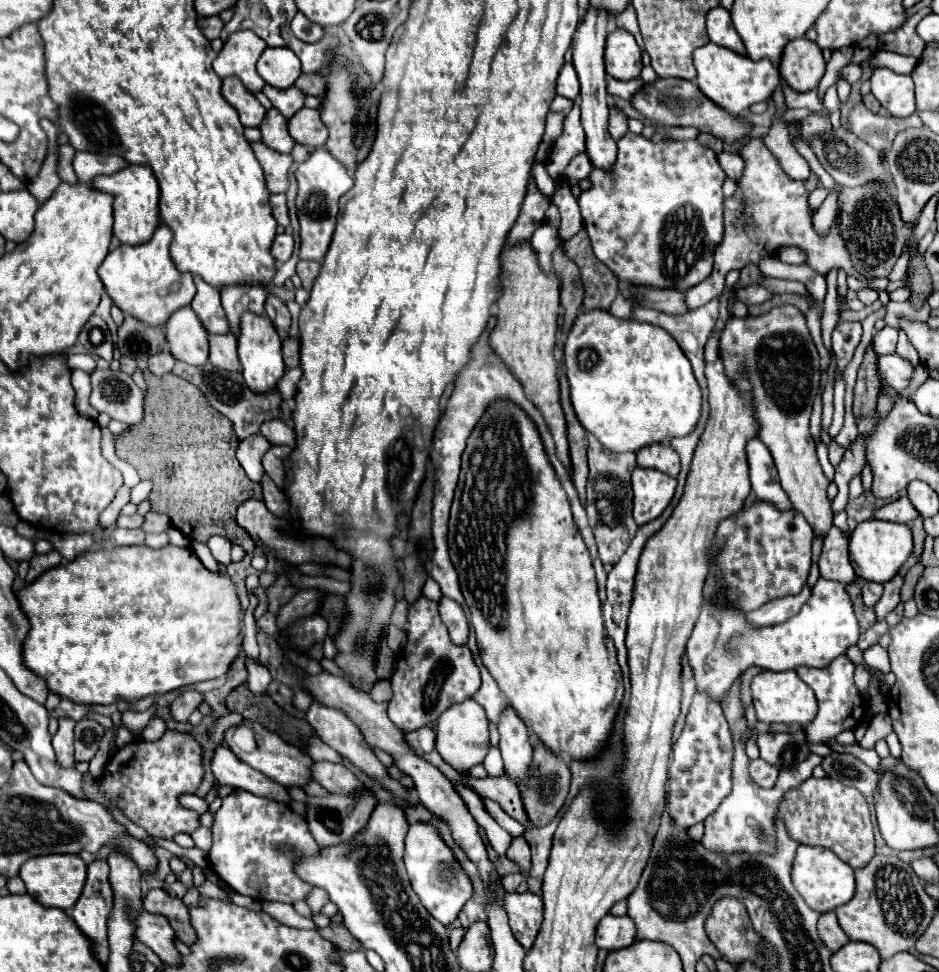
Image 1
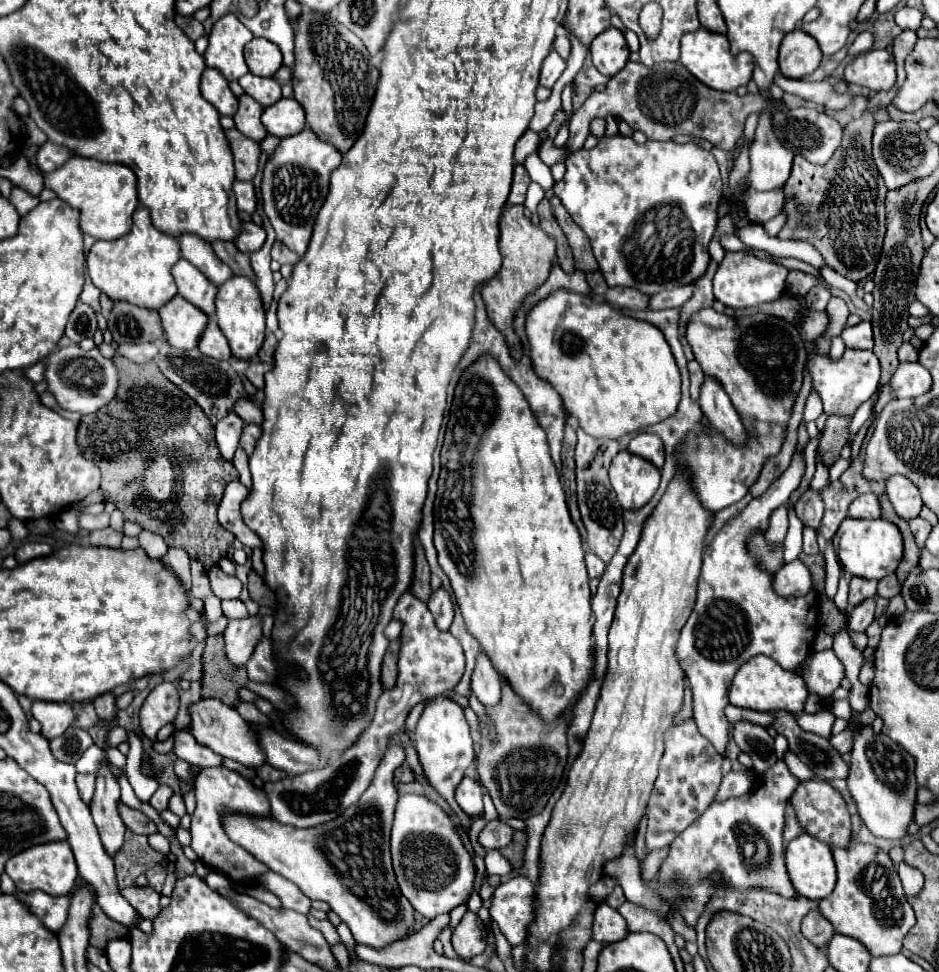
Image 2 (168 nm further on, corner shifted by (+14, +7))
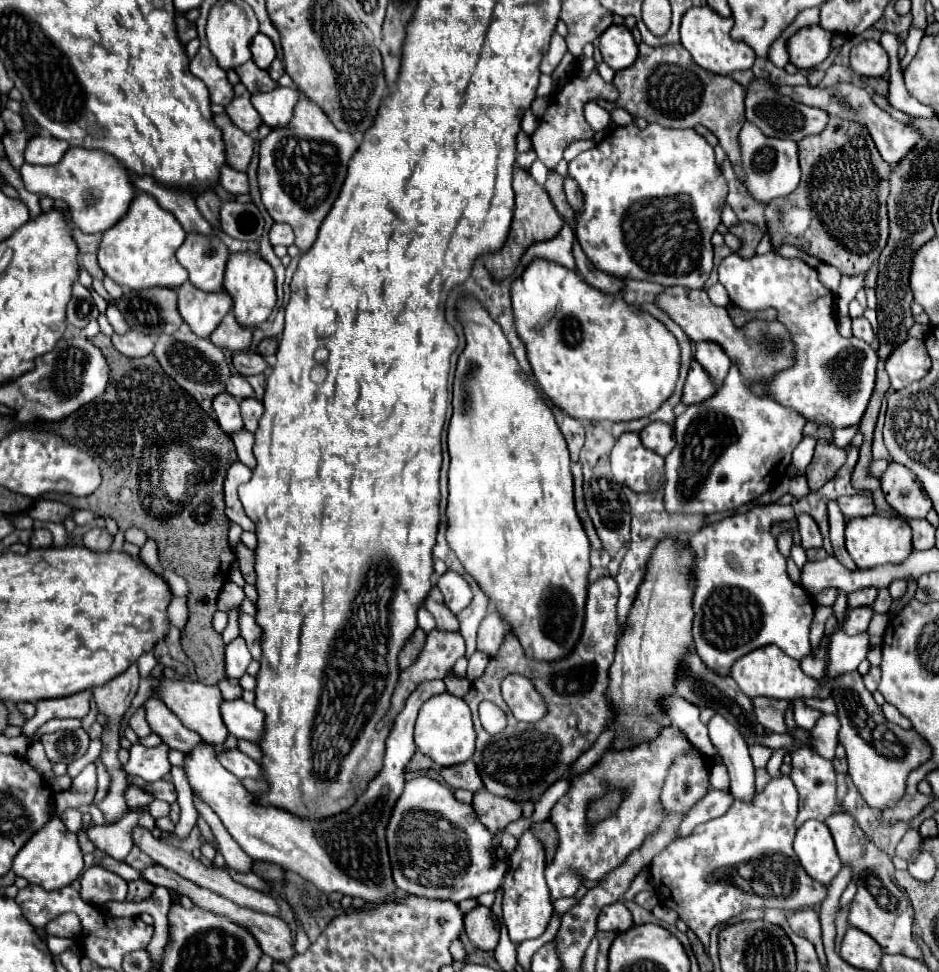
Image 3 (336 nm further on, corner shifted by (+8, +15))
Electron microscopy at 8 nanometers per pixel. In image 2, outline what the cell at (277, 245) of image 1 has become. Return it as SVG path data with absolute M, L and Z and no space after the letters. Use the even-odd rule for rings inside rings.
M247 221L247 223L243 223L243 231L241 231L239 239L235 241L235 245L237 245L241 251L255 253L255 251L259 251L259 249L263 247L265 239L267 239L265 229L259 227L259 225L255 225L253 221Z

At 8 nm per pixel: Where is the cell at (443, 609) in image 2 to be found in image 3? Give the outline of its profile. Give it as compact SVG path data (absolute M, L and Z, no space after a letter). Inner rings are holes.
M451 569L439 579L437 587L439 587L439 591L441 591L443 597L445 597L445 605L447 605L455 615L461 613L461 611L471 603L473 593L471 593L469 583L467 583L459 573L455 573L455 571L451 571Z

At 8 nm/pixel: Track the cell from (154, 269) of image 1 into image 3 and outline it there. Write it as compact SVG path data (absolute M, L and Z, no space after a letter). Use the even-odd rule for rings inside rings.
M139 193L127 213L111 229L103 233L99 245L99 265L115 283L143 289L143 287L171 287L177 289L187 281L187 271L175 259L175 251L185 241L185 231L179 221L159 207L155 197Z

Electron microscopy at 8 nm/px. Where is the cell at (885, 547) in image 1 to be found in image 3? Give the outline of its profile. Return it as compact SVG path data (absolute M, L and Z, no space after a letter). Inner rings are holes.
M867 515L867 517L851 519L845 529L845 541L847 541L847 551L851 559L861 569L879 567L887 563L903 563L913 551L911 549L911 527L907 519L903 517L887 519L881 515Z

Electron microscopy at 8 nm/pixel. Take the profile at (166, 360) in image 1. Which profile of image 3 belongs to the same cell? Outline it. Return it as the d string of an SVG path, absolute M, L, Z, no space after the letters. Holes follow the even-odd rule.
M129 331L125 335L113 333L111 343L125 357L145 357L151 353L151 349L155 345L153 337L149 337L145 333L135 333L135 331Z

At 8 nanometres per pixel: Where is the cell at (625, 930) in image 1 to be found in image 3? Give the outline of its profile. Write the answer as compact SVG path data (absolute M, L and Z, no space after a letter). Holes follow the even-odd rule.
M621 901L605 905L601 909L599 919L597 919L597 929L599 931L617 931L617 933L623 933L623 931L627 931L631 927L633 927L631 913L629 913L629 909Z

